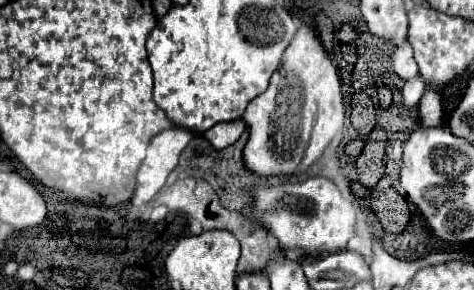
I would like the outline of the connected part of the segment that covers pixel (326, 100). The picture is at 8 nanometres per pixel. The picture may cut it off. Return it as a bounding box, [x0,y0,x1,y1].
[243,25,345,175]

